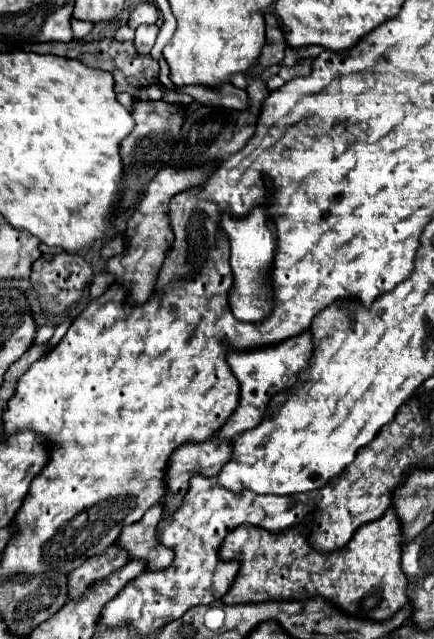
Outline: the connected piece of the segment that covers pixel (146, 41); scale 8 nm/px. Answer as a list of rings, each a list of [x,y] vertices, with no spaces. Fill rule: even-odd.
[[[139,26],[135,30],[135,46],[137,46],[137,54],[149,54],[153,44],[155,44],[155,38],[159,34],[159,28],[157,26]]]

